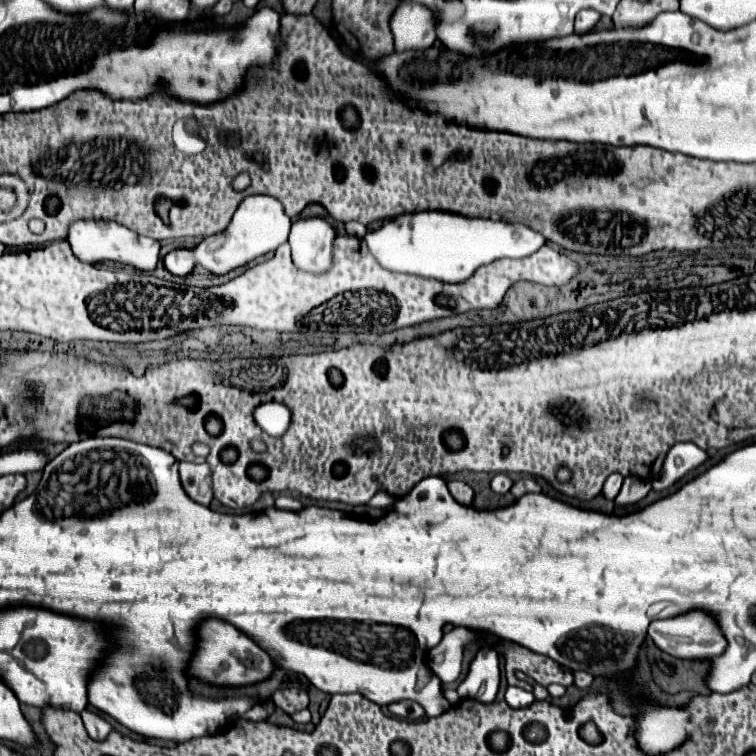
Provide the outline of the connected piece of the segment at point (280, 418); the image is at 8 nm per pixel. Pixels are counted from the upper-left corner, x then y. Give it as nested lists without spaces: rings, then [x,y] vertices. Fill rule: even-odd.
[[[262,403],[254,411],[254,419],[268,435],[280,437],[290,425],[290,411],[282,403]]]

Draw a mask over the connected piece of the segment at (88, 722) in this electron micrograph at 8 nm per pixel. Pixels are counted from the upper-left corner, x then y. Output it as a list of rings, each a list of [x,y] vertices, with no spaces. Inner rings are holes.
[[[82,711],[82,721],[84,721],[84,727],[88,731],[88,735],[94,739],[94,741],[104,741],[110,733],[110,723],[106,723],[100,715],[92,713],[92,711]]]

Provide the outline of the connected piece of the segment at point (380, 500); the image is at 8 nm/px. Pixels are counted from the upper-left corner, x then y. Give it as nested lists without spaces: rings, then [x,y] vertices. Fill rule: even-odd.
[[[380,490],[374,497],[367,503],[368,508],[385,508],[394,502],[394,497],[388,494],[385,490]]]

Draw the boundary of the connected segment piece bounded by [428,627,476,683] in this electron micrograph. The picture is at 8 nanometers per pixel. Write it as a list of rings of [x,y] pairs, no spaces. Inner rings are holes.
[[[454,627],[444,639],[428,653],[428,667],[442,683],[452,683],[458,679],[462,669],[464,647],[476,639],[476,633],[466,627]]]

